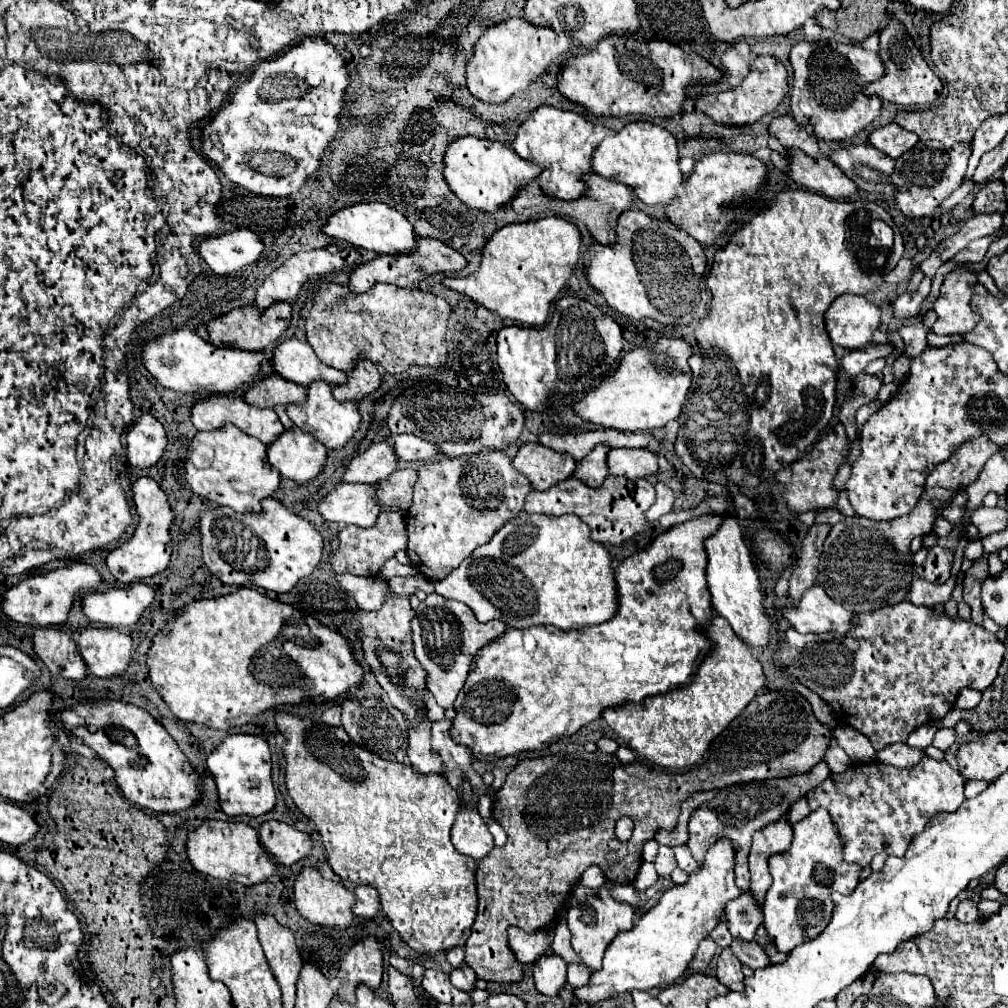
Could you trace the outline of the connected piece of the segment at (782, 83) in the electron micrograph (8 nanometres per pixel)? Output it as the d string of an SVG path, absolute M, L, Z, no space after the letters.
M762 55L756 57L751 65L751 71L744 79L744 83L732 91L726 93L712 93L712 95L702 95L698 97L698 107L704 109L708 117L712 117L716 123L722 125L748 125L764 115L770 115L772 111L778 109L778 105L784 101L788 95L790 85L788 85L788 71L786 67L772 55Z

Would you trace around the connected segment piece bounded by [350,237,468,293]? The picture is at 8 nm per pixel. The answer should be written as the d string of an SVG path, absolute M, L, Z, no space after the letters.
M422 237L412 253L404 253L404 255L378 255L374 261L358 265L352 271L352 275L350 275L350 291L364 293L370 287L374 287L376 283L390 283L390 285L398 285L398 287L416 287L428 275L434 275L434 273L454 273L454 271L464 269L466 265L468 265L466 257L460 255L460 251L454 251L452 247L448 247L446 243L442 243L438 239Z

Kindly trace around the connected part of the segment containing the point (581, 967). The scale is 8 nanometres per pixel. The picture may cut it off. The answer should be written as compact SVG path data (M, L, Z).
M570 963L568 965L568 983L572 987L584 987L590 981L590 969L584 963Z

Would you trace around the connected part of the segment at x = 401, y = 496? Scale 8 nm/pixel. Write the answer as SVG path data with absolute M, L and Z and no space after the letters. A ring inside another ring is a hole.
M400 469L398 473L392 473L388 479L384 479L378 487L380 503L390 505L402 511L410 509L410 495L414 489L414 483L418 479L416 469Z

